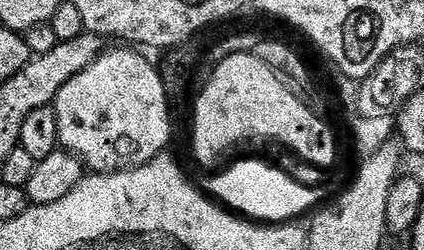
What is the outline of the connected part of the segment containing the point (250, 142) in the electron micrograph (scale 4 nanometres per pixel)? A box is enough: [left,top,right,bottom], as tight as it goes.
[220,128,352,224]

